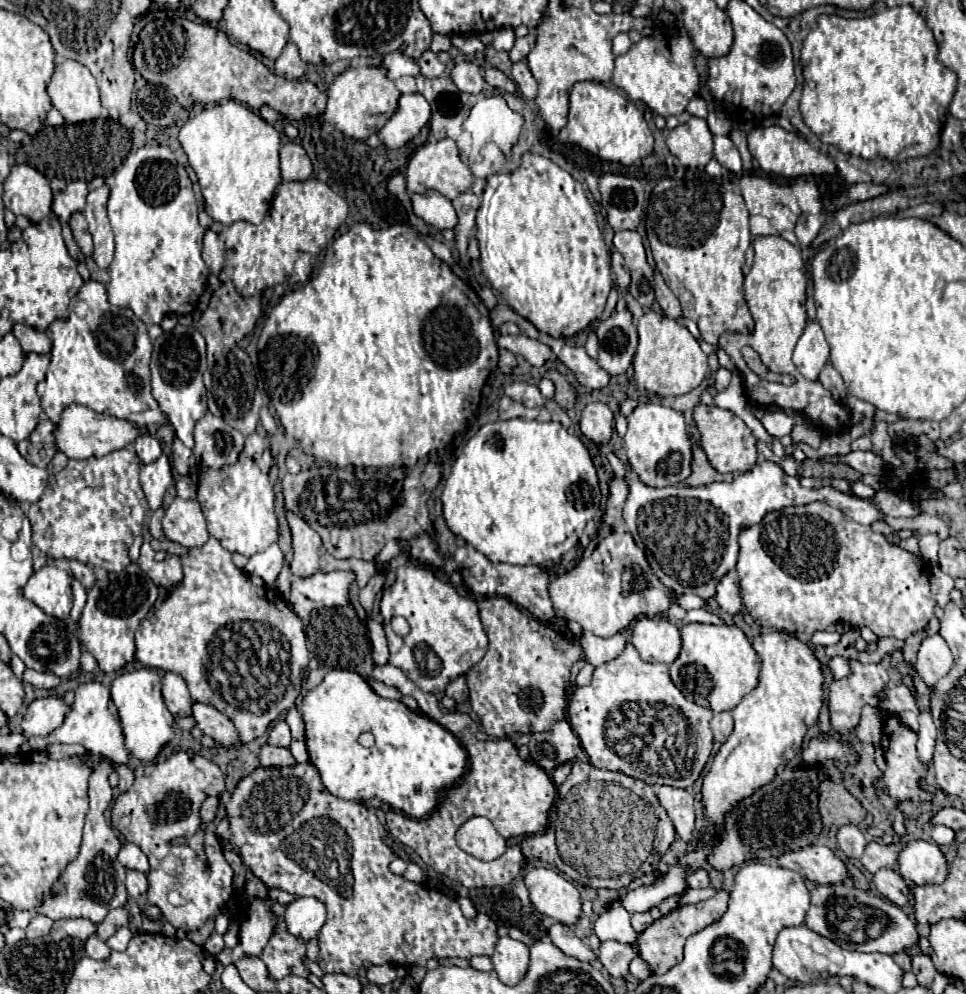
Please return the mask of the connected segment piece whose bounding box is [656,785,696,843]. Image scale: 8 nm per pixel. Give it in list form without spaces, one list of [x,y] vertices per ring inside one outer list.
[[[656,787],[656,797],[666,809],[668,817],[674,823],[674,829],[682,841],[690,841],[694,833],[694,797],[684,789],[674,787]]]

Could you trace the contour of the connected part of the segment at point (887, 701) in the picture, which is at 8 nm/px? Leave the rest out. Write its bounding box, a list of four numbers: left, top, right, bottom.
[880,683,918,713]

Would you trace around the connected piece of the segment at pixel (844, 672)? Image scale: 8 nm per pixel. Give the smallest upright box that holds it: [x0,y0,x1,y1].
[830,657,850,679]

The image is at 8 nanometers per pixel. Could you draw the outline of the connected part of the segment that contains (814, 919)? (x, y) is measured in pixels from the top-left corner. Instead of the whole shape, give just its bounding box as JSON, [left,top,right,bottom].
[804,885,918,955]

